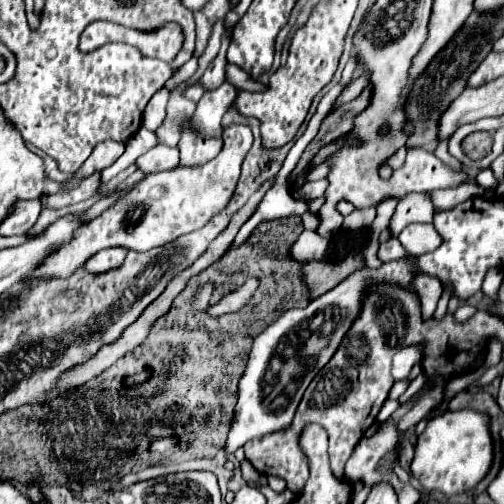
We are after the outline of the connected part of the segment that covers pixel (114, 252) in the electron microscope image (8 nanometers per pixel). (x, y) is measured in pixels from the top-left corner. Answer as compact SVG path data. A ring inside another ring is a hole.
M107 248L107 250L101 250L93 258L89 258L89 262L85 264L85 270L93 272L93 274L103 274L103 272L115 270L115 268L119 268L123 264L125 256L127 256L125 248Z

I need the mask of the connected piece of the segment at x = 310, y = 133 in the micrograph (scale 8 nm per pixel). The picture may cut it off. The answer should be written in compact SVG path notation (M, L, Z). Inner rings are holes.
M337 84L335 88L331 88L323 98L321 98L321 102L319 102L319 106L317 106L317 112L315 112L315 116L309 120L309 126L307 126L307 130L303 132L303 136L299 136L297 138L297 142L293 144L293 148L289 150L289 154L287 154L287 160L283 162L283 166L281 166L281 170L279 170L279 174L277 174L277 180L275 180L275 184L271 186L271 190L263 196L263 200L261 200L261 204L259 204L259 208L253 212L253 216L241 226L241 230L239 230L239 234L237 234L237 238L235 238L235 242L231 244L231 248L237 248L239 244L243 244L243 240L247 240L247 236L261 224L261 222L269 222L269 220L277 220L277 218L285 218L285 216L291 216L291 214L305 214L307 212L307 204L303 202L303 200L295 200L295 198L291 198L291 194L289 194L289 176L291 176L291 172L293 172L293 168L297 166L297 162L299 162L299 158L301 158L301 154L303 154L303 150L305 150L305 146L311 142L311 138L317 134L317 130L319 130L319 126L321 126L321 120L325 118L325 114L329 112L329 108L333 106L333 102L339 98L339 94L343 92L343 88L345 86L341 86L341 84Z

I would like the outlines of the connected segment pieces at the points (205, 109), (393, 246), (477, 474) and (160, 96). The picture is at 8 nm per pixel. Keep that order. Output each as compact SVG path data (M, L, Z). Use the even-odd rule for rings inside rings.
M223 82L219 88L203 94L203 98L199 100L197 110L195 110L195 122L199 124L203 134L221 136L221 130L223 130L221 118L233 104L235 96L237 96L235 86L229 82Z
M391 238L389 242L381 244L381 248L379 248L379 258L381 258L383 262L387 262L387 260L393 260L393 258L401 256L401 252L403 252L403 260L413 258L409 252L405 252L405 248L403 248L395 238Z
M475 410L445 412L427 422L425 432L417 438L415 458L411 464L413 478L425 490L441 490L447 496L475 488L493 462L493 442L489 434L489 418Z
M162 88L155 93L155 96L149 100L147 108L145 108L141 125L145 128L159 128L167 116L167 103L170 92Z

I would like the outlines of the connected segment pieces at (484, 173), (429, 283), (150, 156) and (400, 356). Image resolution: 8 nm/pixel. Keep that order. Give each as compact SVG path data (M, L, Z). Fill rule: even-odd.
M487 168L487 170L481 170L479 172L479 176L477 176L477 182L479 182L479 186L483 186L485 190L491 190L491 188L495 188L499 182L497 182L497 178L493 176L493 170L491 168Z
M415 264L411 268L413 274L413 288L421 298L421 306L423 306L423 316L431 316L437 308L437 300L441 298L441 280L437 276L429 276L425 272L421 272Z
M151 148L137 160L137 166L143 174L171 170L179 166L179 148Z
M407 346L403 350L399 350L395 356L393 356L393 368L391 368L391 374L393 374L393 380L399 382L399 380L405 380L411 372L411 368L415 364L421 362L421 346Z

